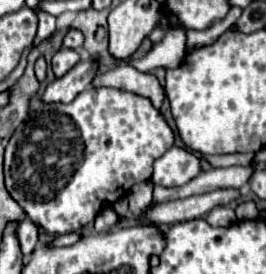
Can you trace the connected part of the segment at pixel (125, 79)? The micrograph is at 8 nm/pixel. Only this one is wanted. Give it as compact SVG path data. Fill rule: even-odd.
M119 61L115 69L103 73L103 75L97 75L93 79L93 87L115 87L121 91L129 91L129 93L147 97L155 109L161 107L163 97L165 97L163 87L159 85L155 75L141 73L141 71L133 69L131 65L127 65L125 61Z

